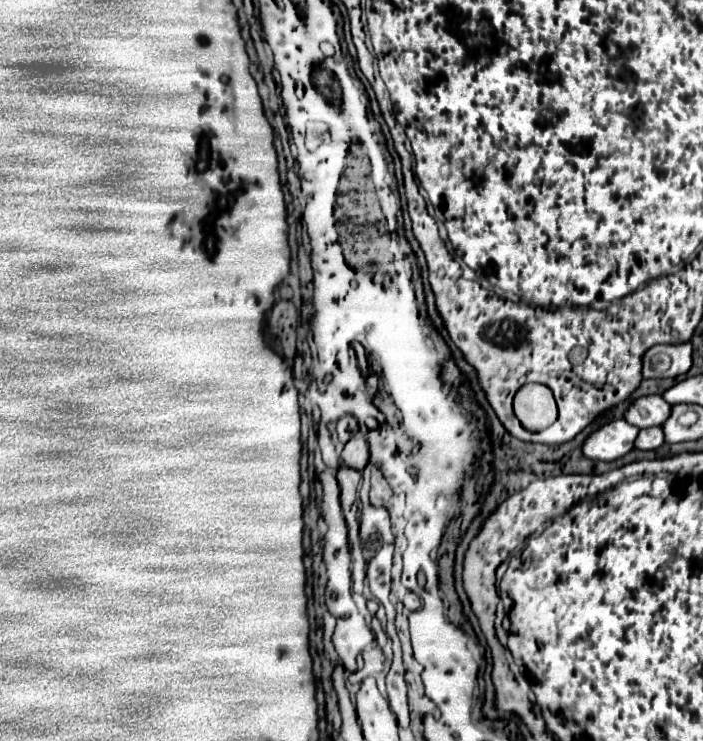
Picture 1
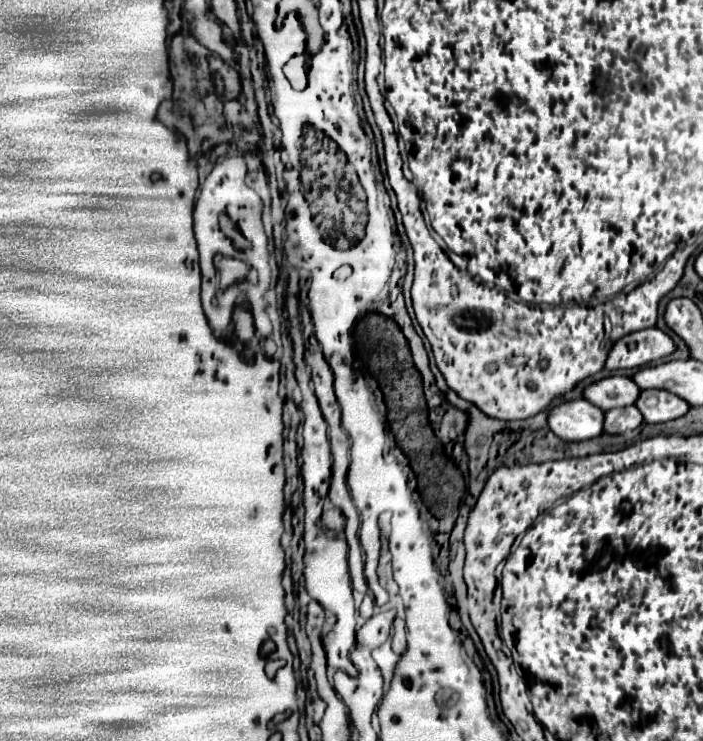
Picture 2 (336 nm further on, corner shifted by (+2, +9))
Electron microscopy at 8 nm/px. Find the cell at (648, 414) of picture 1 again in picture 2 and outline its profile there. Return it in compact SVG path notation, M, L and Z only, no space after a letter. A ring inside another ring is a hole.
M613 375L587 385L583 397L593 405L597 405L599 409L609 411L613 407L633 405L637 401L637 391L639 387L629 377Z

